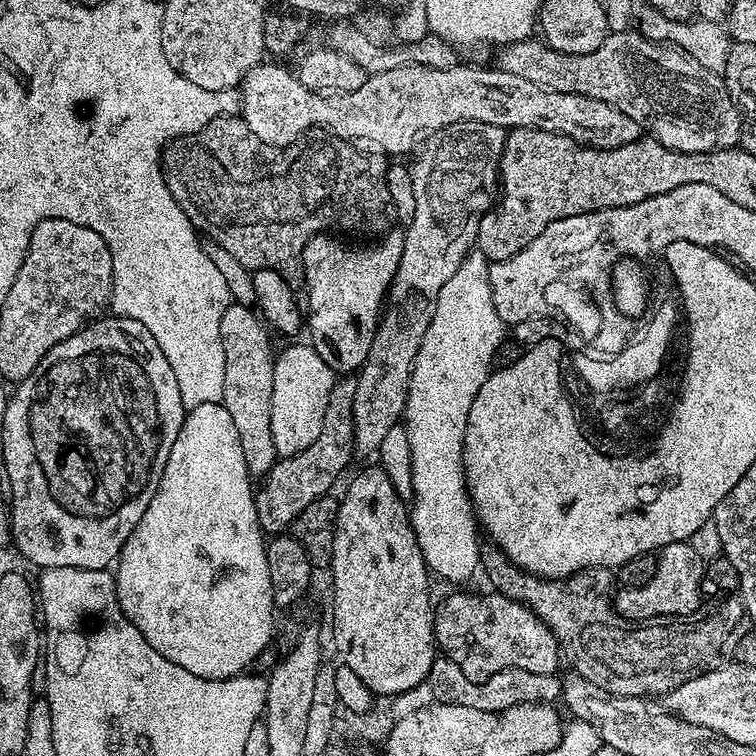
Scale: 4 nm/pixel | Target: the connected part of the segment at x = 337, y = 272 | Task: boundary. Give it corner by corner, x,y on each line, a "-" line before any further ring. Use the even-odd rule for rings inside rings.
393,230
383,233
382,239
373,248
347,248
344,244
339,244
336,240
331,240
331,235
321,234
315,236
306,246
304,251
304,286
306,289
306,297
308,296
308,304
306,300
307,316
306,316
306,336
310,341
312,349
322,358
322,362
326,362
332,367
333,372
337,374
356,374
364,367
370,354
370,346
376,337
376,330
380,326
380,318
382,309
386,304
386,297
392,287
393,280
396,279
396,271
402,262
402,250
404,249
404,232
400,230

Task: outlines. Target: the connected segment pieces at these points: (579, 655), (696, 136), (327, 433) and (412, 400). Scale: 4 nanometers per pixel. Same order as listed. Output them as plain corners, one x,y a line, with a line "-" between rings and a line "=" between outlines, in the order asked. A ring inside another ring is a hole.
583,568
571,576
544,578
539,583
540,608
535,609
536,616
556,636
567,663
569,660
572,664
588,664
582,668
583,675
591,678
594,686
598,686
604,692
611,692
614,696
635,694
641,698
656,698
682,686
682,682
690,678
720,668
735,657
736,643
740,641
742,629
745,627
743,624
746,624
744,601
736,594
721,599
724,601
713,608
701,606
690,616
655,616
653,620
643,622
627,620
616,610
614,572
611,568
-
596,668
605,668
608,673
599,676
595,673
=
629,30
627,32
610,32
598,46
598,50
591,51
590,54
563,54
562,51
556,51
552,47
536,38
519,40
516,44
503,45
501,47
500,60
497,60
496,66
508,74
515,74
518,78
523,78
528,82
533,82
536,86
542,86
549,92
562,94
582,94
584,97
597,98
597,100
611,104
624,114
630,116
640,128
647,133
651,139
659,142
662,146
672,148
676,152
713,152
716,148
735,148
740,142
740,127
744,119
733,105
733,99
730,98
729,91
726,90
723,77
712,70
707,70
706,66
699,64
699,61
692,54
687,54
681,47
676,47
668,43
656,43
646,38
638,30
=
352,378
337,379
334,390
330,390
330,402
326,406
326,418
322,422
322,434
306,450
296,456
277,459
267,476
259,481
255,489
256,513
261,529
268,534
284,534
292,523
318,498
333,491
336,479
343,474
356,451
356,407
354,398
356,381
=
479,250
469,252
454,278
450,278
450,282
446,282
446,286
442,286
437,294
436,309
430,318
426,338
422,338
416,365
412,367
412,381
402,417
403,423
408,423
408,440
384,440
378,453
379,467
384,469
390,482
394,482
394,490
398,490
406,502
410,501
412,529
429,573
456,584
452,586
463,585
460,583
470,579
475,572
477,575
482,551
482,544
476,541
476,513
472,499
468,497
468,486
464,482
464,435
470,406
474,406
478,390
482,390
486,378
493,371
496,351
506,336
506,325
502,318
498,318
498,310
494,310
489,267
490,261

